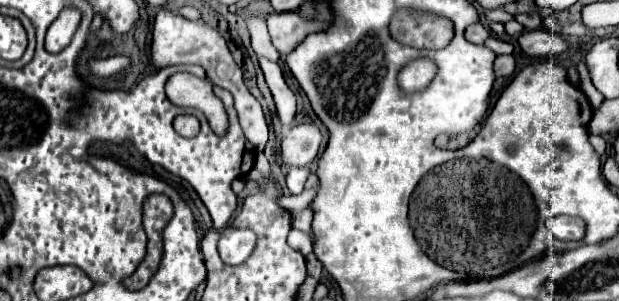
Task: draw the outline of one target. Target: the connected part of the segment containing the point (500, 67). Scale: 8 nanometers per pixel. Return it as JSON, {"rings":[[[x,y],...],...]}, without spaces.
{"rings":[[[500,55],[500,57],[496,57],[494,71],[496,71],[498,77],[508,77],[508,75],[514,73],[514,69],[516,69],[516,63],[514,63],[512,55]]]}

